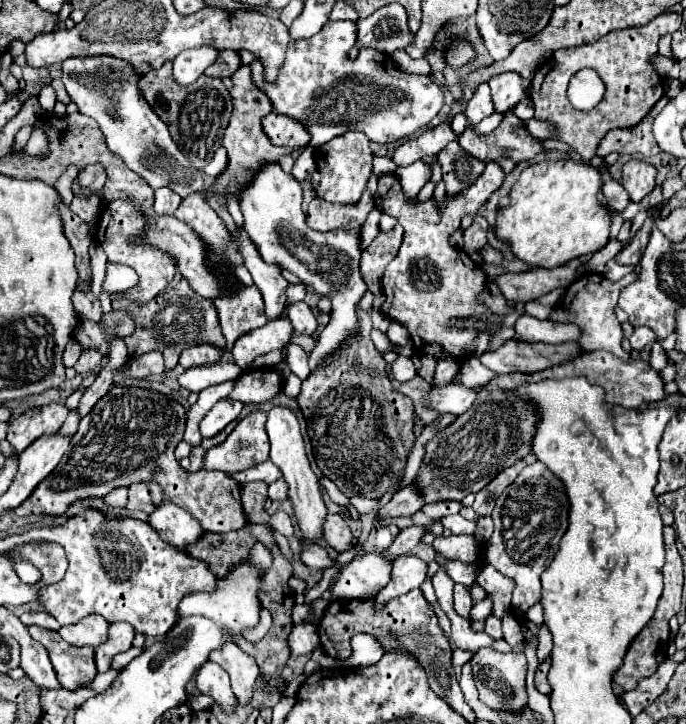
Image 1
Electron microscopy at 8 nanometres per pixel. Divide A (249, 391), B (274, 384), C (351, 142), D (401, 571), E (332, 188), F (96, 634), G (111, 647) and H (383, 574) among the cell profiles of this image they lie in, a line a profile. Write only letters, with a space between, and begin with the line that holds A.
A B
C E
D
F
G
H

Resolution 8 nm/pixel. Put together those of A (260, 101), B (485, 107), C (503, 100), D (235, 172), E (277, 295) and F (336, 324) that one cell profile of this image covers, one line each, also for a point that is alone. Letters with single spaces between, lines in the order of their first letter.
A D
B
C
E
F

